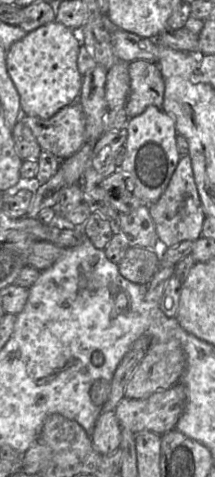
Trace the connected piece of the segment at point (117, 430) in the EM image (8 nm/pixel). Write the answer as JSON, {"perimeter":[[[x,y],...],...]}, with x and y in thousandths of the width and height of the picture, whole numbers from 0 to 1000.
{"perimeter":[[[530,860],[470,864],[423,906],[437,941],[479,954],[521,952],[558,935],[563,899]]]}

